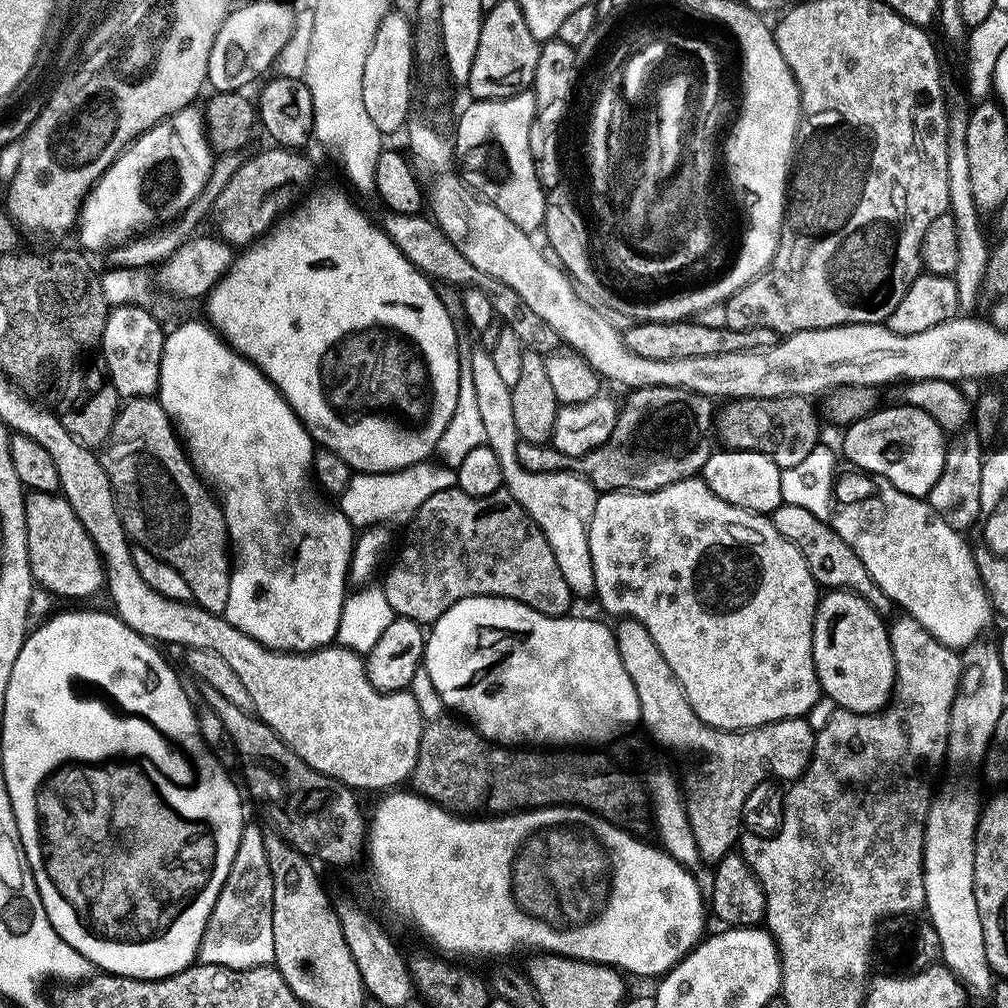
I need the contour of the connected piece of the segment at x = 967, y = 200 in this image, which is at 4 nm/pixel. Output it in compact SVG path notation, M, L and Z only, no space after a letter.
M951 119L947 132L947 174L950 181L950 198L948 199L949 213L955 218L955 237L958 239L958 266L953 272L955 289L958 291L958 310L964 314L973 313L978 304L978 296L982 294L985 278L986 262L990 246L982 230L981 213L974 202L971 193L970 166L966 153L967 119Z

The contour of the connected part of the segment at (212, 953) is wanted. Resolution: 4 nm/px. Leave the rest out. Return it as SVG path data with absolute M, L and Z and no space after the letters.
M245 823L240 830L238 850L234 854L234 862L230 866L230 874L226 874L226 882L218 894L218 902L214 902L214 910L208 919L206 930L202 934L202 942L198 953L199 963L213 964L214 966L226 966L227 968L262 968L272 964L274 958L274 926L272 925L272 903L274 902L274 878L270 874L270 862L266 860L265 829L260 829L256 824Z

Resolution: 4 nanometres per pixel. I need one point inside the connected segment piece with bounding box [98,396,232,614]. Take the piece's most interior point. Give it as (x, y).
(164, 504)

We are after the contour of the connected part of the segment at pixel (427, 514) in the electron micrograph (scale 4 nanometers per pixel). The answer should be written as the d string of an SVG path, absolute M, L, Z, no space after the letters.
M457 487L438 490L438 494L430 494L430 498L426 498L426 502L422 502L422 506L418 506L418 510L412 515L412 519L407 521L405 528L408 529L404 532L404 545L397 550L396 561L389 566L388 573L384 576L384 592L382 592L382 599L390 602L390 610L397 617L416 620L421 626L431 626L436 623L438 618L442 618L442 614L446 614L446 610L450 610L450 606L454 606L463 600L475 600L490 596L517 600L534 610L538 610L538 614L546 614L547 616L569 615L571 608L568 607L571 606L572 600L574 601L574 593L572 587L568 585L567 575L562 570L562 566L558 566L558 558L554 558L554 550L550 546L544 531L532 521L527 510L507 490L501 490L489 496L471 496Z

